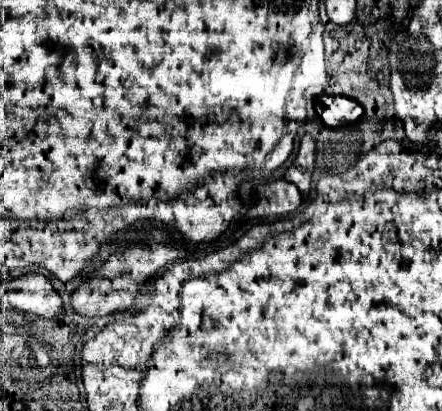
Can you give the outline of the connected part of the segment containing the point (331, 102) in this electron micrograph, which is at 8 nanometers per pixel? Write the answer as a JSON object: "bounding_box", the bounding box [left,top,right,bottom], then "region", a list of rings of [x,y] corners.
{"bounding_box":[315,96,363,128],"region":[[[319,96],[315,100],[315,112],[329,128],[351,126],[363,116],[361,104],[347,96]]]}

